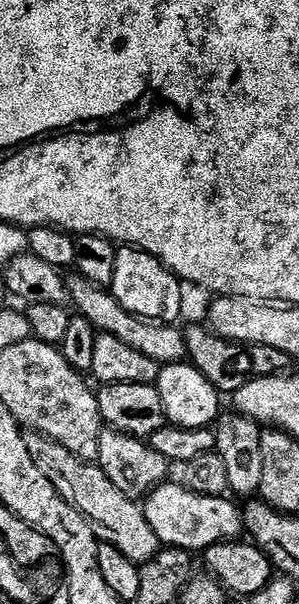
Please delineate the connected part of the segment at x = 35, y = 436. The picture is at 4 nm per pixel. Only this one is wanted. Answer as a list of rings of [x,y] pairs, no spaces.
[[[26,431],[25,441],[31,459],[35,461],[35,466],[39,466],[39,470],[43,470],[47,482],[51,482],[55,490],[59,490],[67,503],[78,508],[90,524],[100,529],[103,536],[105,531],[104,539],[108,543],[123,550],[123,554],[127,554],[127,558],[131,558],[138,566],[145,564],[155,553],[161,551],[163,545],[155,530],[151,530],[151,522],[147,522],[144,507],[138,501],[124,496],[96,463],[79,459],[59,442],[38,432]]]

